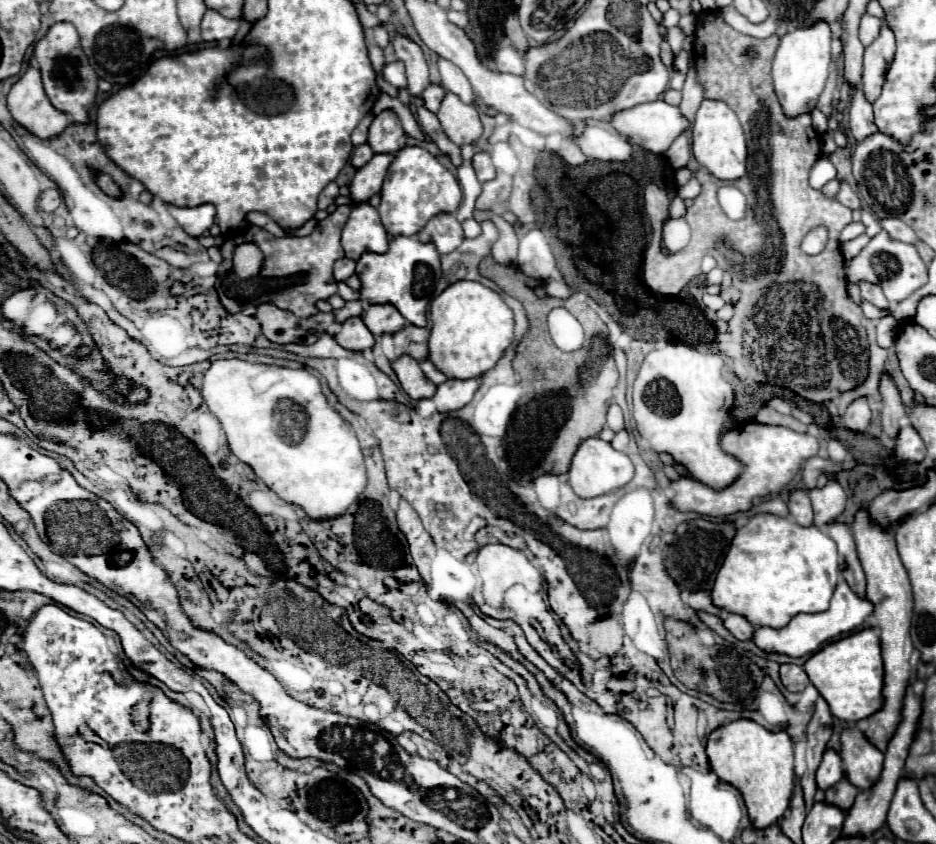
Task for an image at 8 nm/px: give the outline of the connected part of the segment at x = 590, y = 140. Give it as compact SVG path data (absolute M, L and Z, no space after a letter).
M587 126L577 144L583 148L587 158L617 162L625 162L631 158L631 146L623 136L597 126Z

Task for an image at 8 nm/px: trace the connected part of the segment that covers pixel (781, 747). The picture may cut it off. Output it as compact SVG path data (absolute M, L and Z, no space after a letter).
M747 718L733 720L711 732L707 742L707 756L713 772L723 782L739 788L755 828L767 828L785 814L789 808L795 778L793 740L785 730L773 732Z

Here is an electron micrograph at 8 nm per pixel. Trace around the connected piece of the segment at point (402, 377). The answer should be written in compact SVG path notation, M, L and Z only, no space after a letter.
M401 356L393 362L393 370L403 386L403 390L413 398L413 400L421 400L421 398L431 398L437 390L437 386L425 378L423 370L419 368L417 360L411 360L411 356Z

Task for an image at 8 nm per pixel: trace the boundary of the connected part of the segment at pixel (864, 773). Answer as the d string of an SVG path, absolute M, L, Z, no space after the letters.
M857 726L841 732L841 758L847 780L859 790L871 788L883 768L883 752L877 750Z

